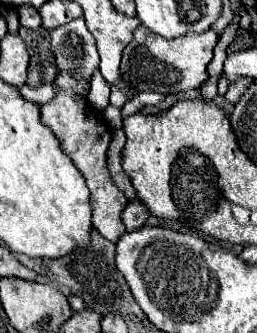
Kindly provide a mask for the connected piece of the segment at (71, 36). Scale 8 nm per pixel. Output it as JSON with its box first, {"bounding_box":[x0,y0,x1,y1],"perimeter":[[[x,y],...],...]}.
{"bounding_box":[51,18,99,78],"perimeter":[[[75,18],[51,30],[51,52],[57,58],[59,70],[73,70],[77,78],[91,78],[99,66],[95,38],[85,26],[83,18]]]}

